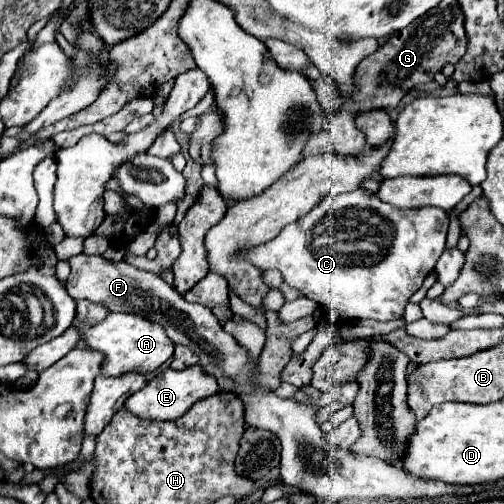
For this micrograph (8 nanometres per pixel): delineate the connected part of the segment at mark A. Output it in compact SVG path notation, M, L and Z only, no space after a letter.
M112 312L104 322L100 322L94 328L88 328L84 332L84 340L90 348L102 352L106 356L102 364L102 374L106 376L118 376L124 372L152 372L162 362L166 362L174 354L174 342L168 338L166 330L150 322L142 314L126 314L126 312Z

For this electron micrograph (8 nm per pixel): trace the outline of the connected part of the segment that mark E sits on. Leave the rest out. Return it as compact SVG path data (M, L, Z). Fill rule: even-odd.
M190 366L190 368L184 368L184 370L164 370L160 372L158 376L150 378L148 384L134 392L126 402L124 402L124 408L130 410L132 414L140 416L140 418L150 418L150 420L174 420L174 418L180 418L184 416L190 406L198 400L202 400L204 396L210 396L210 394L216 394L218 392L218 384L214 382L214 378L206 376L204 370L200 366Z

